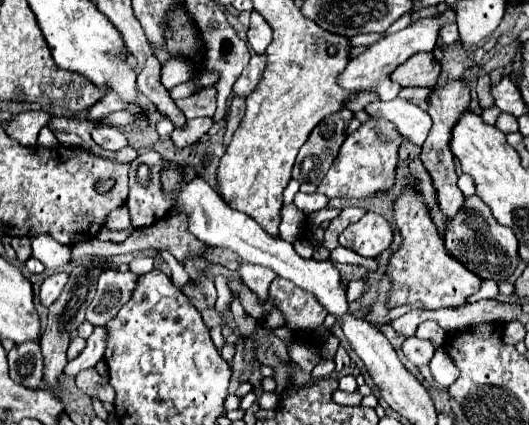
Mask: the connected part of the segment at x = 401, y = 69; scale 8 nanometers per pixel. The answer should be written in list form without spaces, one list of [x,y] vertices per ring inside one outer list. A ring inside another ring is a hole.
[[[420,52],[408,58],[392,72],[392,80],[404,86],[428,86],[434,88],[440,76],[440,62],[434,58],[432,52]]]

